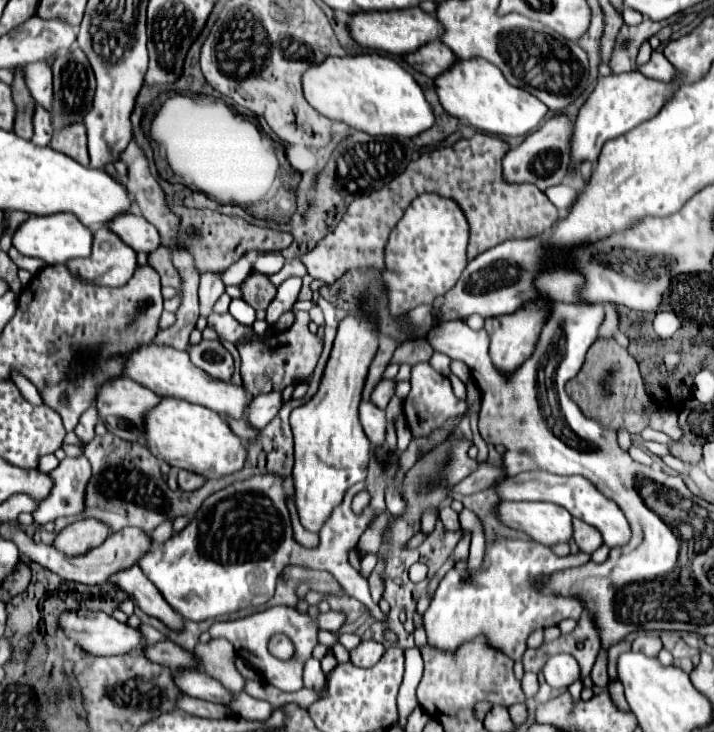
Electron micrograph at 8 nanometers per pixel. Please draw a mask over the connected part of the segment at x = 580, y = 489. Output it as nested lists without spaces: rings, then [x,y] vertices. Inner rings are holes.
[[[527,471],[525,475],[517,475],[517,479],[505,479],[499,485],[499,493],[505,501],[549,501],[565,507],[573,517],[583,519],[585,523],[597,527],[603,535],[603,543],[607,547],[621,547],[631,541],[631,525],[627,517],[623,515],[621,507],[601,495],[597,487],[581,477],[581,475],[549,475],[549,473],[539,473],[539,471]]]

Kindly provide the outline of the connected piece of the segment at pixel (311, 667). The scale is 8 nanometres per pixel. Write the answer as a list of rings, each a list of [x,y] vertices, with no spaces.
[[[309,657],[303,665],[303,681],[305,681],[305,687],[311,687],[311,689],[317,689],[325,683],[325,675],[321,671],[321,663],[315,659],[315,657]]]

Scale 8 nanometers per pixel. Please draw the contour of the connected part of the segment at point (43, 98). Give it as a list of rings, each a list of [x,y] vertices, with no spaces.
[[[37,61],[29,65],[29,71],[25,71],[25,77],[29,81],[29,89],[35,95],[35,101],[51,111],[53,103],[53,83],[51,83],[51,67],[45,61]]]

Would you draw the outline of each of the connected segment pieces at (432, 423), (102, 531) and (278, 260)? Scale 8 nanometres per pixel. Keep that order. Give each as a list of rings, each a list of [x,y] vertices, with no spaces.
[[[421,361],[421,363],[415,363],[411,369],[411,393],[407,395],[405,403],[403,403],[403,411],[405,411],[405,417],[407,417],[407,423],[409,423],[409,429],[413,431],[413,437],[419,437],[419,435],[427,435],[431,433],[435,427],[443,425],[449,417],[453,415],[461,415],[465,409],[467,409],[467,403],[457,399],[453,395],[453,389],[451,389],[451,383],[445,375],[437,373],[429,361]]]
[[[81,519],[73,525],[65,527],[55,543],[65,551],[67,555],[81,555],[93,547],[99,547],[109,535],[109,525],[101,519]]]
[[[261,253],[253,261],[253,269],[265,275],[273,275],[283,267],[283,263],[285,259],[281,257],[281,253]]]

